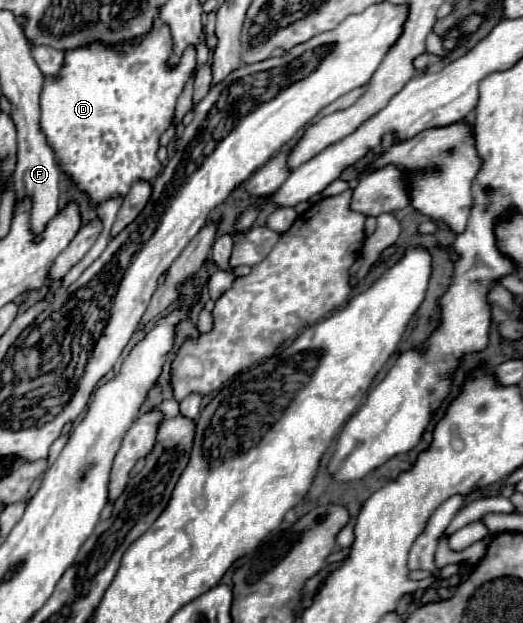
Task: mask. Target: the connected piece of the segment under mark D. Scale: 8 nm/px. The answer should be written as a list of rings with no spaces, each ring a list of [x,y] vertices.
[[[156,22],[152,32],[136,48],[126,48],[126,56],[120,56],[116,50],[92,44],[86,48],[70,50],[64,58],[64,68],[58,74],[58,80],[46,78],[44,90],[40,96],[40,126],[52,144],[56,158],[80,190],[88,192],[94,202],[104,202],[112,196],[128,194],[132,182],[152,180],[162,164],[156,158],[158,138],[170,126],[176,98],[180,96],[188,76],[196,66],[196,50],[188,48],[182,56],[182,62],[176,68],[168,68],[166,60],[172,52],[172,38],[166,26]]]

